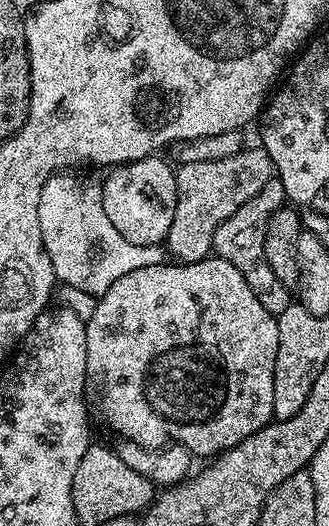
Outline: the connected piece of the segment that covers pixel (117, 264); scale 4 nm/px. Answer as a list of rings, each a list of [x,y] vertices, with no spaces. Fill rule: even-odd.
[[[60,172],[50,176],[41,187],[39,198],[40,234],[51,258],[53,275],[61,284],[100,296],[124,274],[166,261],[162,245],[135,246],[108,221],[100,181],[73,175]]]

